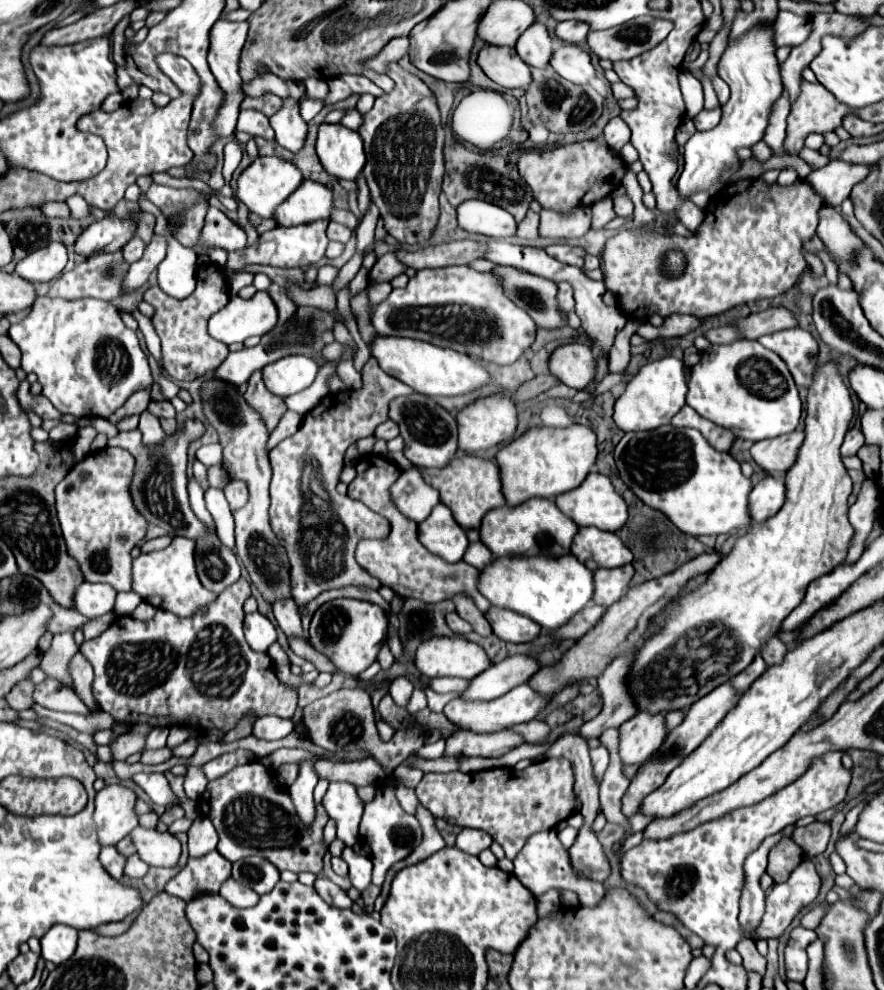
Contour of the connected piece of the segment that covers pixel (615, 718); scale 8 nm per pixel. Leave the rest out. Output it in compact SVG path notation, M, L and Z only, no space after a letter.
M630 655L616 657L604 673L598 677L598 687L604 699L604 709L600 715L580 727L580 737L590 739L590 737L600 737L600 733L608 725L622 725L628 721L634 713L636 707L632 705L632 697L628 697L628 687L626 687L626 673L630 667Z

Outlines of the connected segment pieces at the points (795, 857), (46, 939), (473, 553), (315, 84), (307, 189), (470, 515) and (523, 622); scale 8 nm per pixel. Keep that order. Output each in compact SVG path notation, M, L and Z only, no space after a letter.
M786 837L776 845L776 849L770 851L766 873L774 879L774 883L782 883L790 877L792 869L796 869L796 865L802 863L802 859L804 851L790 837Z
M54 925L52 929L48 929L48 933L40 939L42 957L46 961L52 961L54 965L70 959L76 949L76 933L78 931L68 925Z
M478 541L478 543L470 543L470 547L468 547L466 555L464 555L464 561L478 567L478 569L484 569L486 565L490 565L494 561L494 557L492 557L490 549L484 543Z
M309 77L304 81L306 88L306 95L313 99L324 99L327 95L327 88L329 87L326 79L318 79L315 77Z
M304 181L284 205L276 209L276 223L278 225L304 225L312 221L330 221L334 211L334 197L332 191L316 181Z
M464 455L462 459L452 459L444 469L422 469L422 475L428 485L440 491L440 501L452 509L454 519L464 529L478 529L482 517L488 511L506 505L506 499L502 495L500 467L494 461Z
M490 607L486 613L486 619L492 625L494 635L508 643L530 643L540 635L538 623L510 609Z

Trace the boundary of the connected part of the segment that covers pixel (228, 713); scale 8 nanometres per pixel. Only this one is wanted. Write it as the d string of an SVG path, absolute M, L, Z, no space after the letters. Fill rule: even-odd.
M240 577L234 585L226 587L212 605L194 617L176 617L164 609L158 609L150 621L138 621L130 615L120 615L100 637L84 641L80 645L80 653L94 667L92 691L100 709L112 713L114 719L124 725L134 725L134 717L140 713L172 715L180 725L186 723L188 715L196 715L202 733L210 729L230 731L246 711L254 711L256 717L278 715L290 719L296 709L298 691L282 685L274 675L274 663L268 653L256 653L244 639L242 605L248 595L250 583Z

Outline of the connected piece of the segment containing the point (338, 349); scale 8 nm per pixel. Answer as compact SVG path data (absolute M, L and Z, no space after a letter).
M336 341L334 343L325 346L321 352L321 357L326 361L334 361L339 359L344 353L344 346Z

